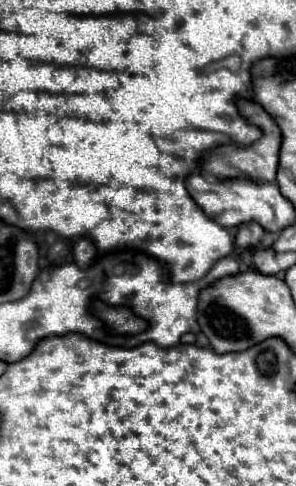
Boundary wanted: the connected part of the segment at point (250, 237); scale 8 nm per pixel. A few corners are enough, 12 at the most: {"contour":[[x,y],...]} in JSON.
{"contour":[[258,222],[238,226],[238,248],[256,246],[264,228]]}

